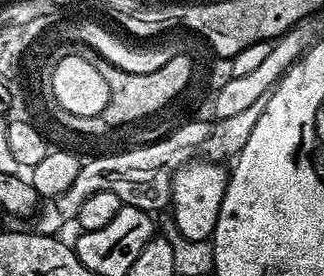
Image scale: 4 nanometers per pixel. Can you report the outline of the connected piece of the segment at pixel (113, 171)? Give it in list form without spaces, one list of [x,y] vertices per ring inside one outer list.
[[[272,91],[263,93],[254,104],[232,117],[218,119],[208,125],[189,125],[157,147],[143,148],[143,151],[135,151],[121,157],[106,158],[103,155],[95,155],[88,158],[82,162],[79,174],[69,189],[54,199],[42,202],[34,218],[34,221],[36,220],[33,223],[34,230],[41,235],[56,235],[64,223],[77,217],[79,209],[92,194],[101,192],[115,193],[124,206],[139,208],[141,211],[157,213],[164,210],[170,204],[172,176],[182,166],[199,156],[213,163],[236,158],[251,137],[256,122],[263,117],[263,109],[267,109]]]

